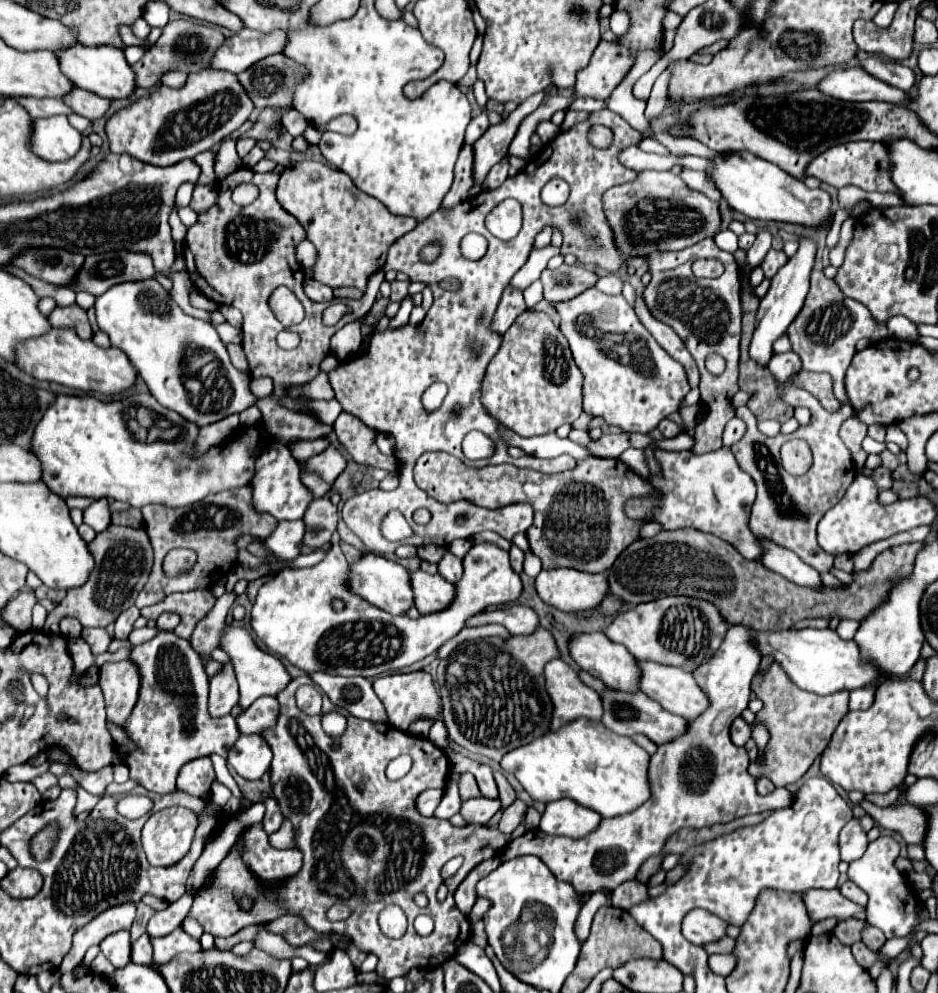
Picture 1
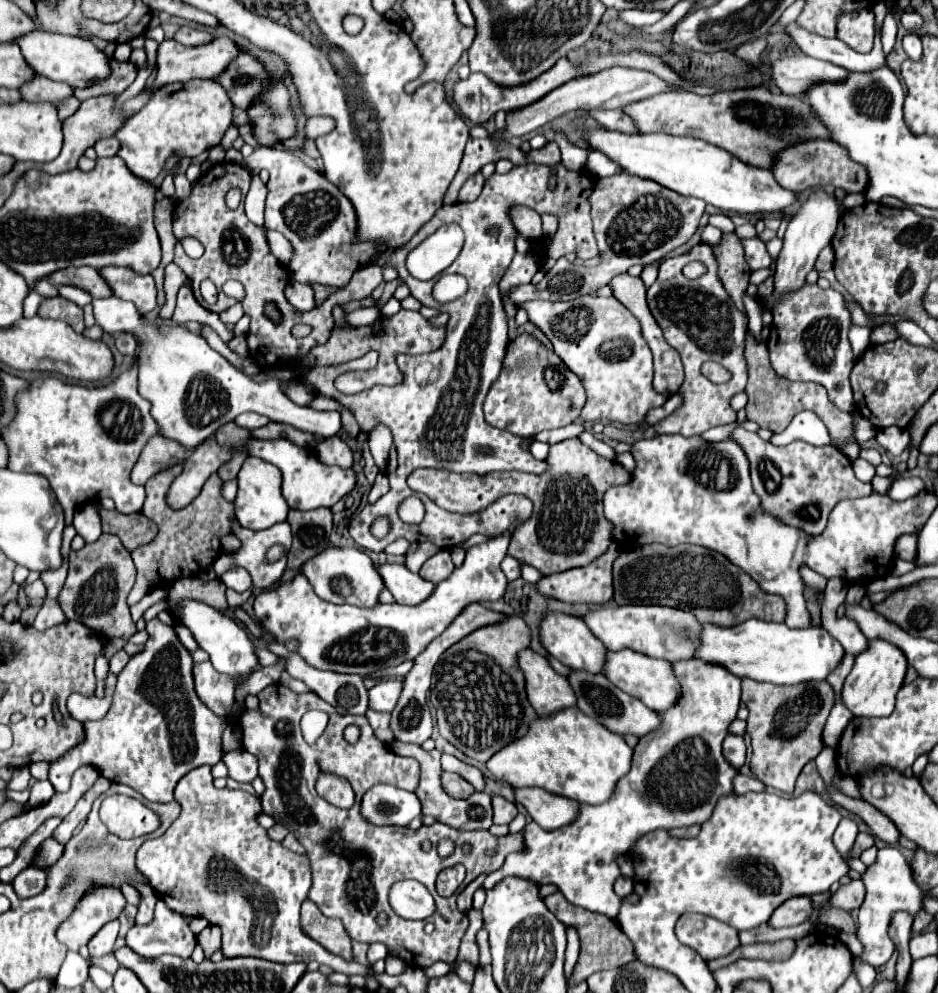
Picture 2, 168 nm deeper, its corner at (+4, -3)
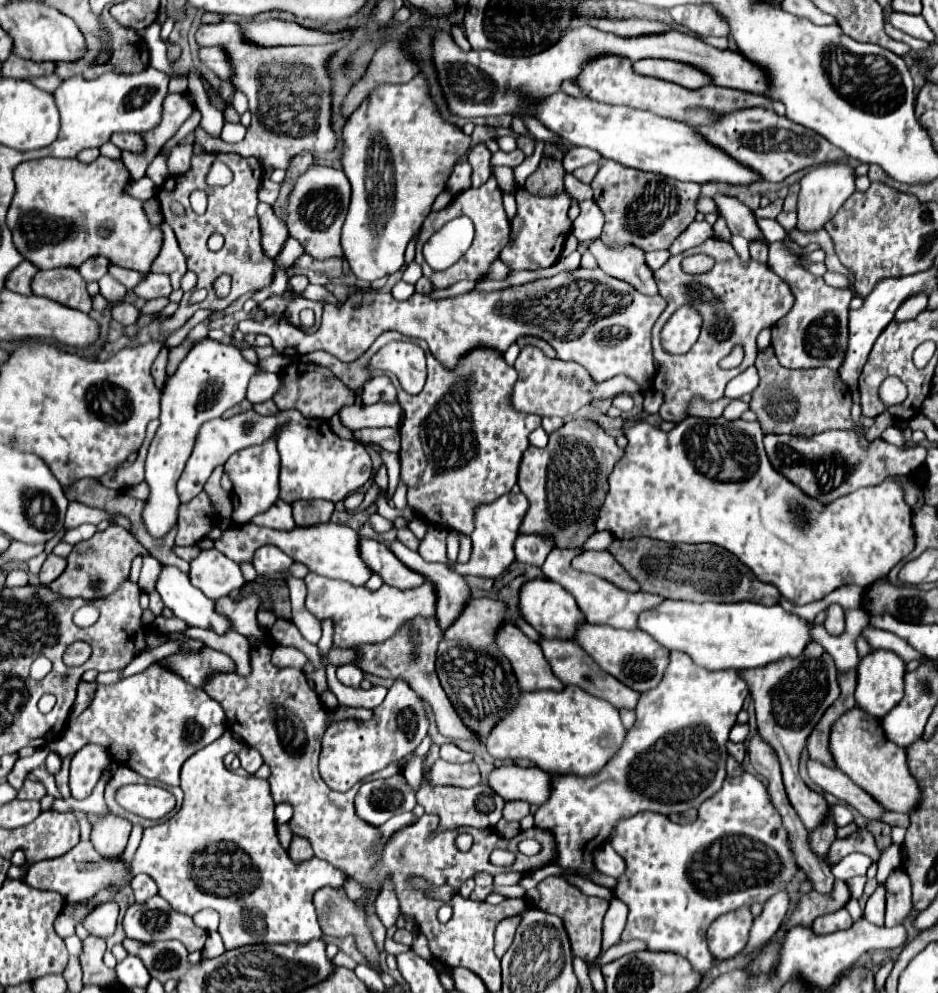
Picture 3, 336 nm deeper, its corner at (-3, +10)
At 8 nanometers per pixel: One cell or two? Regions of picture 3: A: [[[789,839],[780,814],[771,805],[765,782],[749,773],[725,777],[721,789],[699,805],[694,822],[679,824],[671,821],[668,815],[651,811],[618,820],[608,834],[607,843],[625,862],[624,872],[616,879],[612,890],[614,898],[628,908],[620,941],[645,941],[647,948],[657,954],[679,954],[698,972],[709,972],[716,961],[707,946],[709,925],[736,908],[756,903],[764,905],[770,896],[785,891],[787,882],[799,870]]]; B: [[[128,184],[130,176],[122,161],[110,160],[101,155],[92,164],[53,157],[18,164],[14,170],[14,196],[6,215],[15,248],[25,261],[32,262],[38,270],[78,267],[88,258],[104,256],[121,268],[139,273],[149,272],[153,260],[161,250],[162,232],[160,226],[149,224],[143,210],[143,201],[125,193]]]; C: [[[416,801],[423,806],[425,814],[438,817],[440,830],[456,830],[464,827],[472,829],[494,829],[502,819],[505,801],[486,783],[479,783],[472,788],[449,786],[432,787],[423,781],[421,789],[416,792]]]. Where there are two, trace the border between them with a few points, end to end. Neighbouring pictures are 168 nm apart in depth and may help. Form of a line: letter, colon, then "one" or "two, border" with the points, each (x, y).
A: one
B: one
C: one

